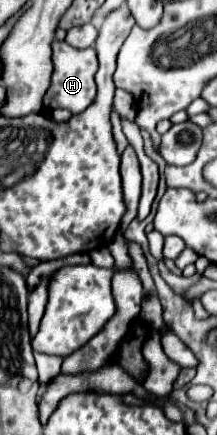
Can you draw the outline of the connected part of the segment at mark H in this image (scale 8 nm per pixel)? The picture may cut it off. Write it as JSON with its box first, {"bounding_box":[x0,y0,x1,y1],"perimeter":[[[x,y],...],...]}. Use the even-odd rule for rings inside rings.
{"bounding_box":[45,41,97,113],"perimeter":[[[55,41],[53,43],[53,75],[51,75],[51,85],[49,91],[45,93],[45,107],[57,109],[69,109],[71,113],[81,113],[89,103],[95,99],[95,81],[93,75],[97,73],[97,51],[91,49],[75,49],[67,45],[65,41]]]}

